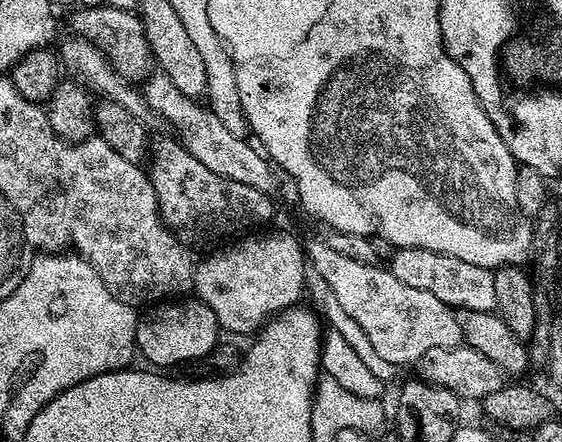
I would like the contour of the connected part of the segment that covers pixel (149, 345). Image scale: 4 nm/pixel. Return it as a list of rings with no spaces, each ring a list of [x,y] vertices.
[[[199,298],[172,299],[151,306],[137,318],[135,339],[137,352],[151,366],[168,369],[170,365],[207,358],[219,342],[220,326],[214,311]]]

